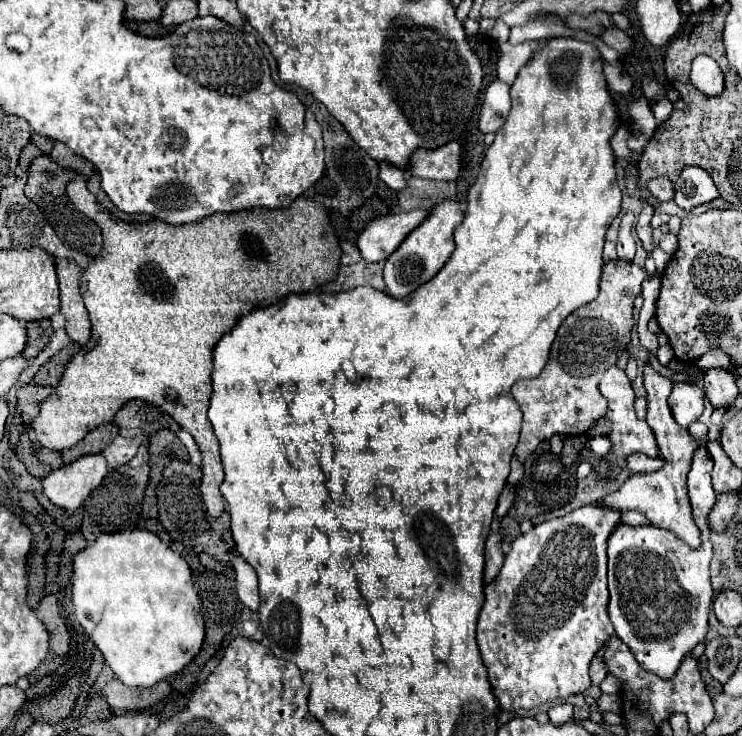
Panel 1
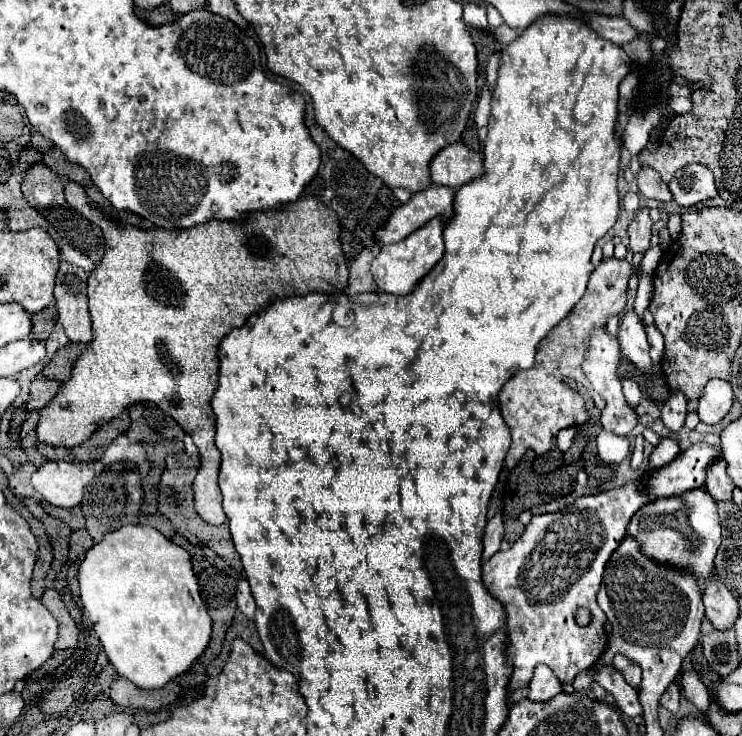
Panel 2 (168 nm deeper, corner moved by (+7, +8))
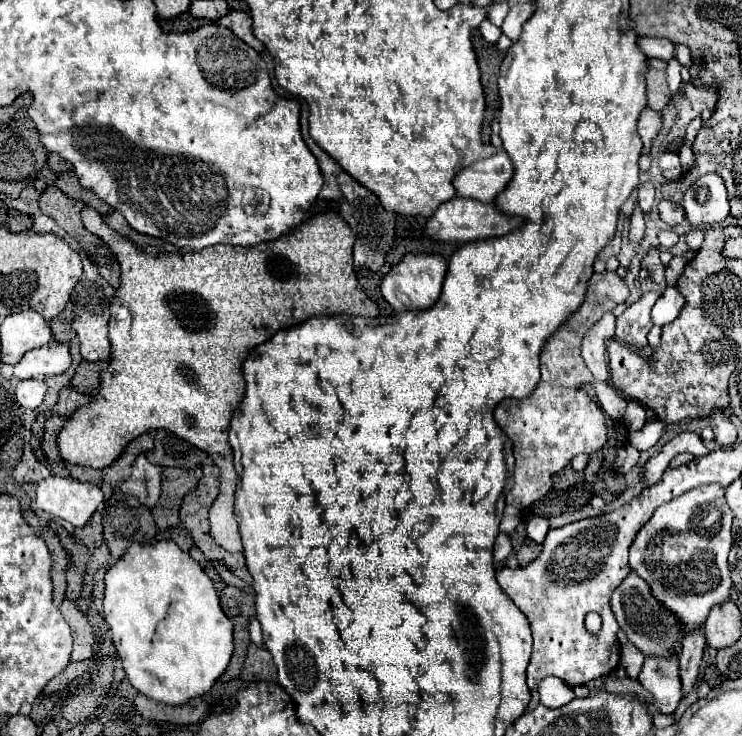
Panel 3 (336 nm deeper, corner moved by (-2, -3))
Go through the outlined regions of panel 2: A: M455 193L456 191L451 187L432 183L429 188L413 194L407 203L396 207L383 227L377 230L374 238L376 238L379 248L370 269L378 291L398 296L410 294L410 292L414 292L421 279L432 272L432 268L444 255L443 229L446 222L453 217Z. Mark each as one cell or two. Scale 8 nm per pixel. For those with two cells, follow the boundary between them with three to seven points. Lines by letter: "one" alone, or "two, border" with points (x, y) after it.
A: two, border (444, 224), (438, 217), (433, 217), (399, 241), (379, 246)

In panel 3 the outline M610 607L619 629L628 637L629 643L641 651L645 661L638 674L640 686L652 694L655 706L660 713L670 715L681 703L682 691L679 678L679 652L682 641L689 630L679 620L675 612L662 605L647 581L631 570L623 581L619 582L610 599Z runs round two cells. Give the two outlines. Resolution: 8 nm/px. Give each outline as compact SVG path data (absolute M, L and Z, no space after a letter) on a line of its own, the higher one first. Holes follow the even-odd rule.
M631 570L623 581L619 582L610 599L610 607L619 629L628 637L629 643L641 651L644 658L673 658L678 657L682 641L689 635L689 630L679 620L675 612L662 605L647 581L638 573Z
M645 658L637 678L640 686L652 694L660 713L670 715L681 703L679 658Z

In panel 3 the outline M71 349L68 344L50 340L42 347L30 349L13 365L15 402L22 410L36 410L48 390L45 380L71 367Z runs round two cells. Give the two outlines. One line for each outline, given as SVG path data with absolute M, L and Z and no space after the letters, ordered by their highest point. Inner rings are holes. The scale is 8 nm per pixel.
M50 340L42 347L30 349L13 365L15 381L36 379L46 380L48 376L59 375L71 367L71 349L68 344Z
M27 379L16 381L15 402L22 410L36 410L41 405L48 390L45 380Z

